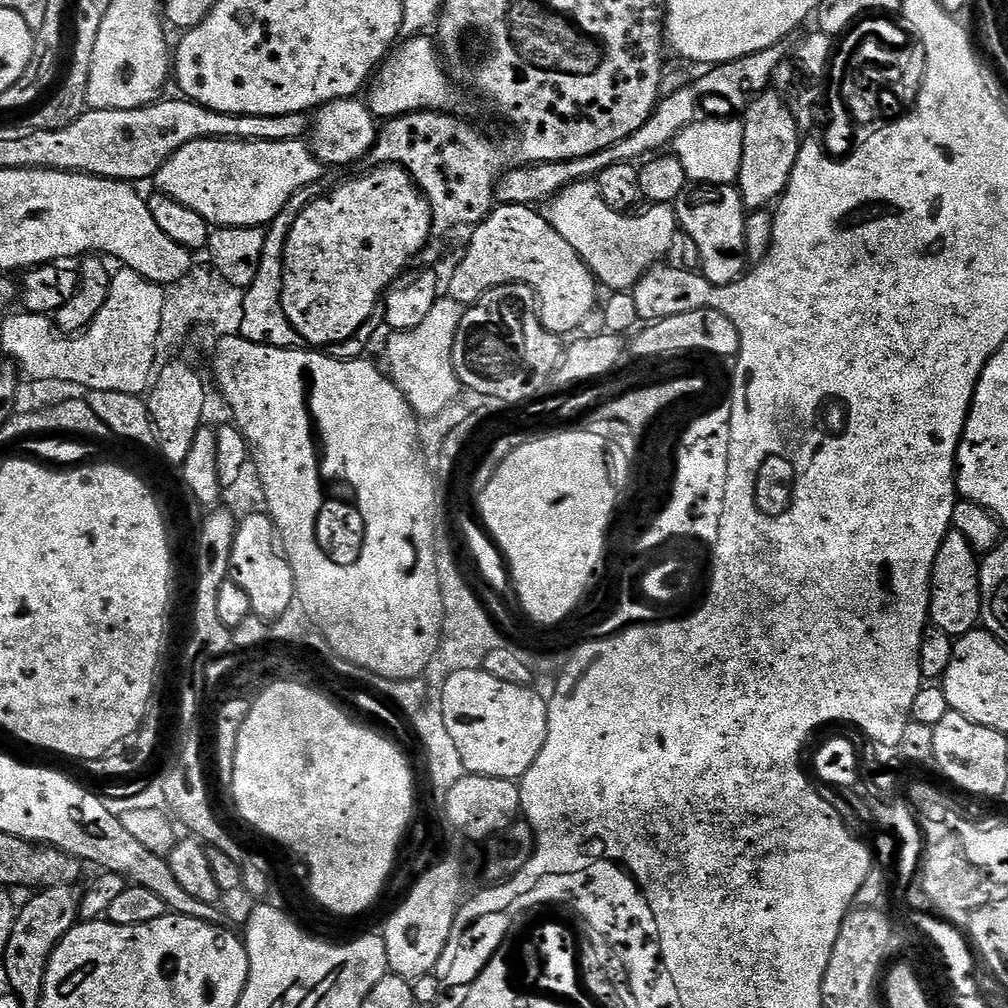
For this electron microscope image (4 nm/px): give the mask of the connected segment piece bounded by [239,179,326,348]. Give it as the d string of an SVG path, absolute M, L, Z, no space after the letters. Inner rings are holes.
M323 179L315 180L310 186L298 190L282 206L282 210L272 219L272 223L266 228L266 246L262 246L262 262L258 262L258 274L254 282L250 282L248 288L243 289L244 305L242 306L242 326L239 335L246 337L255 344L265 344L275 348L298 348L302 341L298 330L286 318L282 310L282 274L284 273L284 251L286 250L286 238L290 238L290 230L294 222L298 222L298 214L306 210L306 206L313 204L317 198L325 195L326 187Z

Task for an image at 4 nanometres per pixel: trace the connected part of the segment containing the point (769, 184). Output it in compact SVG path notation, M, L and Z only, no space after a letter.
M769 90L760 93L743 109L742 123L742 166L735 182L745 209L764 210L775 205L784 195L786 186L794 174L794 162L800 157L802 143L801 125L796 123L794 114L784 105L780 93Z

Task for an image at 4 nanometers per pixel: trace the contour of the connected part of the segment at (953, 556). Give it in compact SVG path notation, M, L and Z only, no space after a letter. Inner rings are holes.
M955 530L945 532L932 567L928 594L928 618L931 627L953 638L977 631L982 620L982 564L978 554Z

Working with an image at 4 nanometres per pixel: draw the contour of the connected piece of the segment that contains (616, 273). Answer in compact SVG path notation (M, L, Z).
M595 179L579 180L566 186L546 204L550 226L574 246L601 285L612 292L631 290L650 269L665 259L678 236L676 209L670 204L645 207L641 216L625 214L606 206Z

